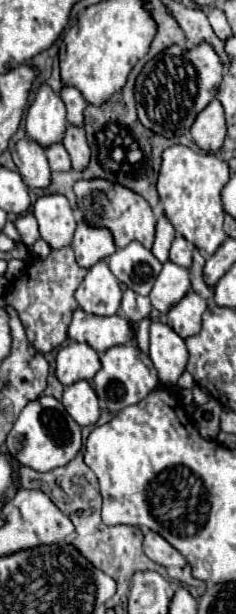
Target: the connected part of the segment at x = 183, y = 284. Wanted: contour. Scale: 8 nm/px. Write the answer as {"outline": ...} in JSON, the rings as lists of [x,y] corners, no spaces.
{"outline":[[[165,262],[161,274],[157,276],[149,300],[153,308],[167,314],[187,292],[191,290],[191,276],[187,268],[181,268],[173,262]]]}

